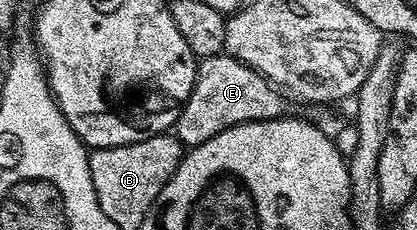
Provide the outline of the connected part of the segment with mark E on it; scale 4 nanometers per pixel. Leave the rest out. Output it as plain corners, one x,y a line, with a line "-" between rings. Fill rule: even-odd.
219,55
201,58
197,66
198,74
192,91
176,113
176,136
183,146
208,143
208,139
220,135
220,131
228,131
228,127
249,121
271,121
287,112
282,102
283,94
251,65
240,63
229,55

